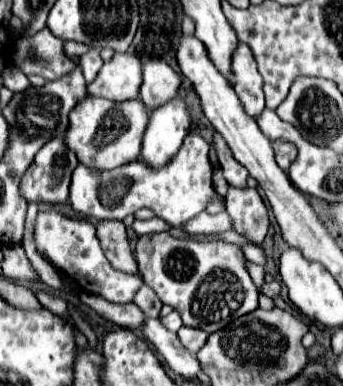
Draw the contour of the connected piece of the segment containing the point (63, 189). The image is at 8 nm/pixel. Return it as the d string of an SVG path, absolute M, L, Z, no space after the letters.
M65 136L49 140L35 156L21 180L21 194L39 204L57 204L69 198L71 172L79 164L75 152L69 152Z

